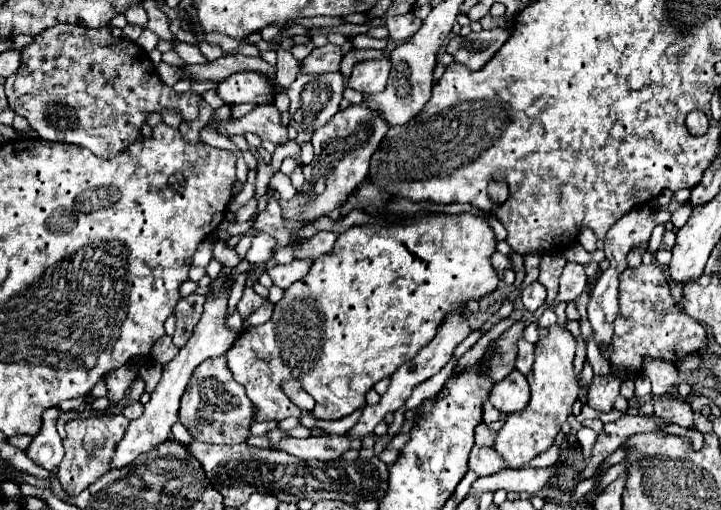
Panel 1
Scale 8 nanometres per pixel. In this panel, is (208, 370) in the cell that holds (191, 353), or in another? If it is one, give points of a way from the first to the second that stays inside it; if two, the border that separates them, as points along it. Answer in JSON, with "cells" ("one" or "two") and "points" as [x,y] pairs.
{"cells":"two","points":[[179,421],[181,397],[191,380],[194,370],[207,359],[225,356]]}

